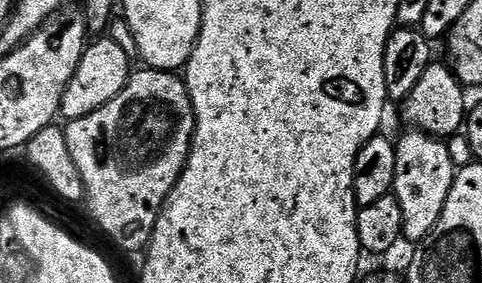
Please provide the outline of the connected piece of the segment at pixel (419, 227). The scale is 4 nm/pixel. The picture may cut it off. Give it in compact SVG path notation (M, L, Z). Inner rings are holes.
M408 132L396 147L398 174L401 179L412 177L412 182L401 181L395 187L396 199L402 204L404 217L404 234L413 234L417 240L427 238L432 227L438 224L442 216L442 208L446 208L446 200L450 196L450 188L456 179L457 163L452 163L452 154L445 143L431 134Z

